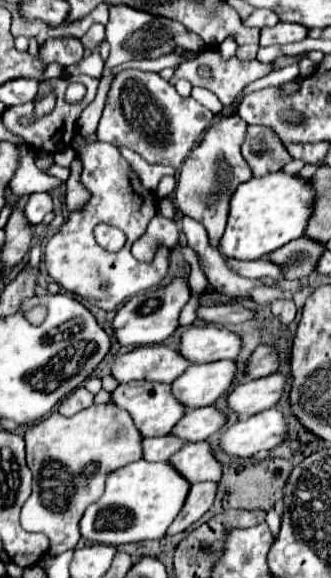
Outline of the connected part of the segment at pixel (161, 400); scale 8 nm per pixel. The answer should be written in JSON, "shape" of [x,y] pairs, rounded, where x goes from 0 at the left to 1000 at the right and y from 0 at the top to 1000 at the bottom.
{"shape":[[[399,657],[381,664],[363,664],[338,678],[338,696],[363,699],[363,706],[381,706],[393,720],[405,723],[411,740],[435,754],[495,754],[514,751],[514,744],[544,730],[544,723],[562,713],[562,702],[520,682],[508,664],[489,661],[447,661],[447,657]]]}

